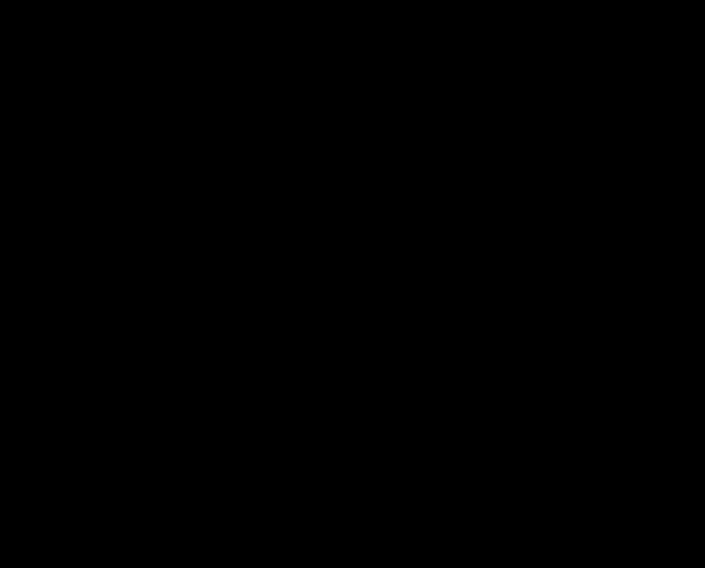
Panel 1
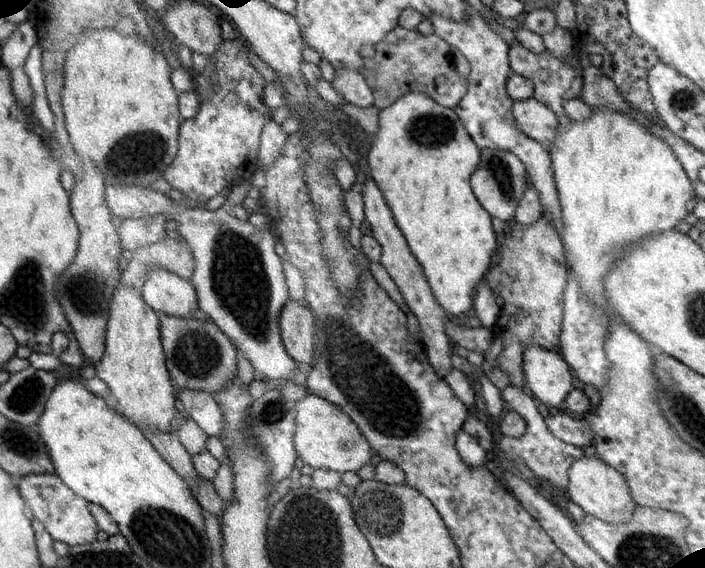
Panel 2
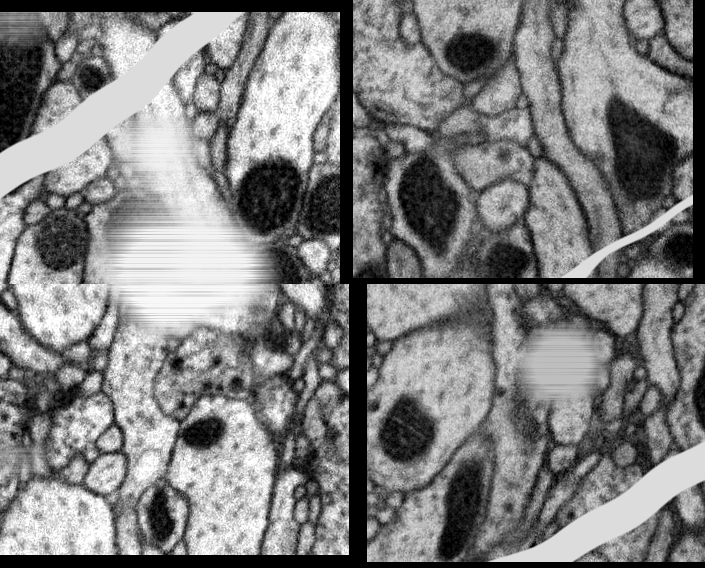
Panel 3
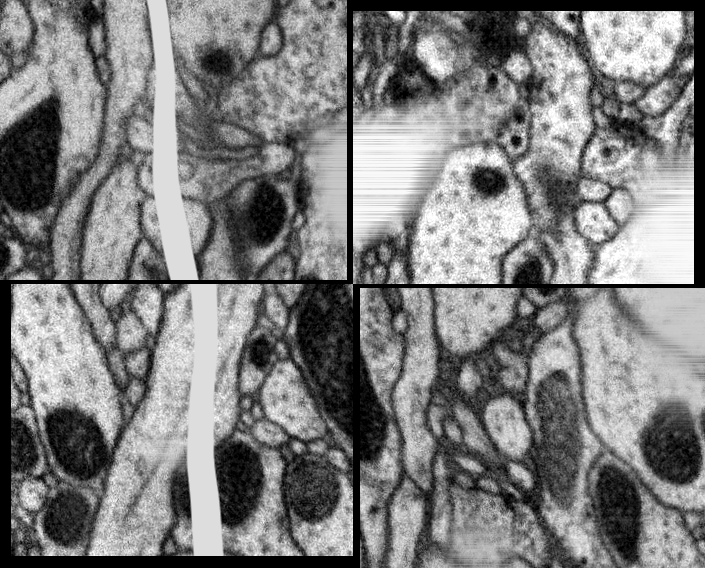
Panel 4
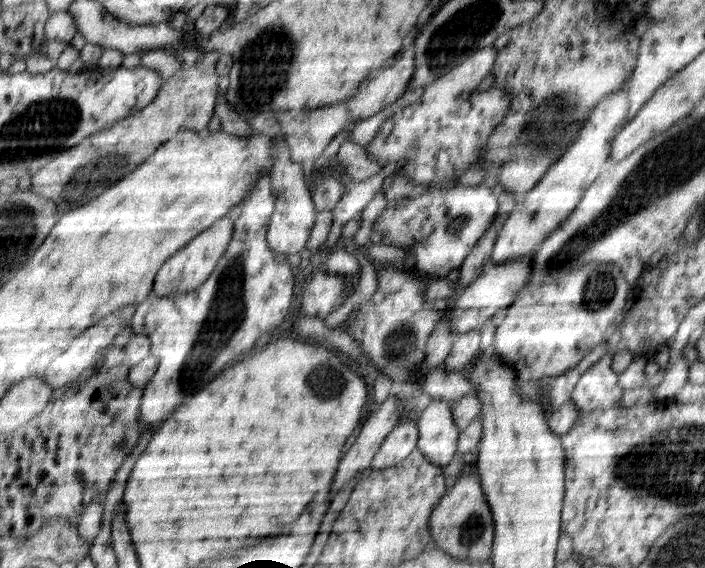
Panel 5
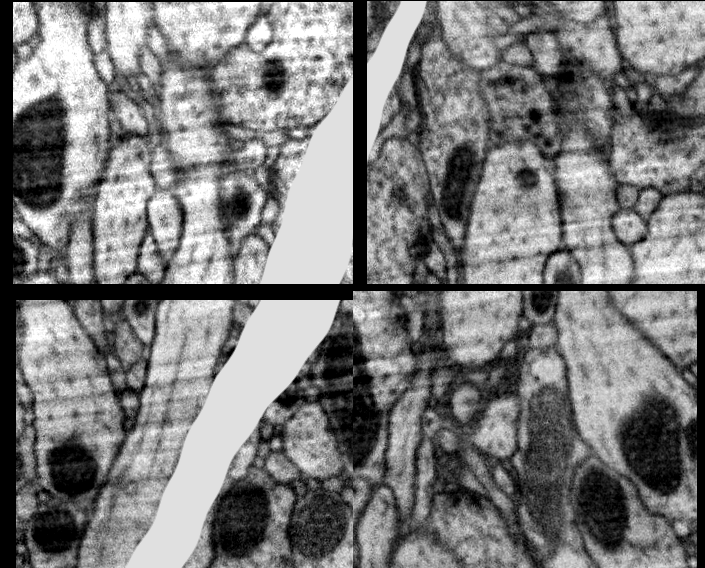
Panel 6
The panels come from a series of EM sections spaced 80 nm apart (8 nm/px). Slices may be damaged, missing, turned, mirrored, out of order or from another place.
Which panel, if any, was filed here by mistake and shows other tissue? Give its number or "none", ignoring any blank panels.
5

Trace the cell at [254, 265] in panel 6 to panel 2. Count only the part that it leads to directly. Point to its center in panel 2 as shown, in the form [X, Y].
[297, 328]

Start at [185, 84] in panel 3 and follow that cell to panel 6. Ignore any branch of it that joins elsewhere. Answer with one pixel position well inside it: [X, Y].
[142, 310]

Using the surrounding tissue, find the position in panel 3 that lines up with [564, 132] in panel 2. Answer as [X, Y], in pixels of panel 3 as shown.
[87, 495]

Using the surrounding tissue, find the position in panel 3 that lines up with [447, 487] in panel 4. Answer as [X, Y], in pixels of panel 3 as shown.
[638, 462]

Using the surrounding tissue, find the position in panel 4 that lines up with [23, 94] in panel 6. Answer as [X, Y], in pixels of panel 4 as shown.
[15, 99]

